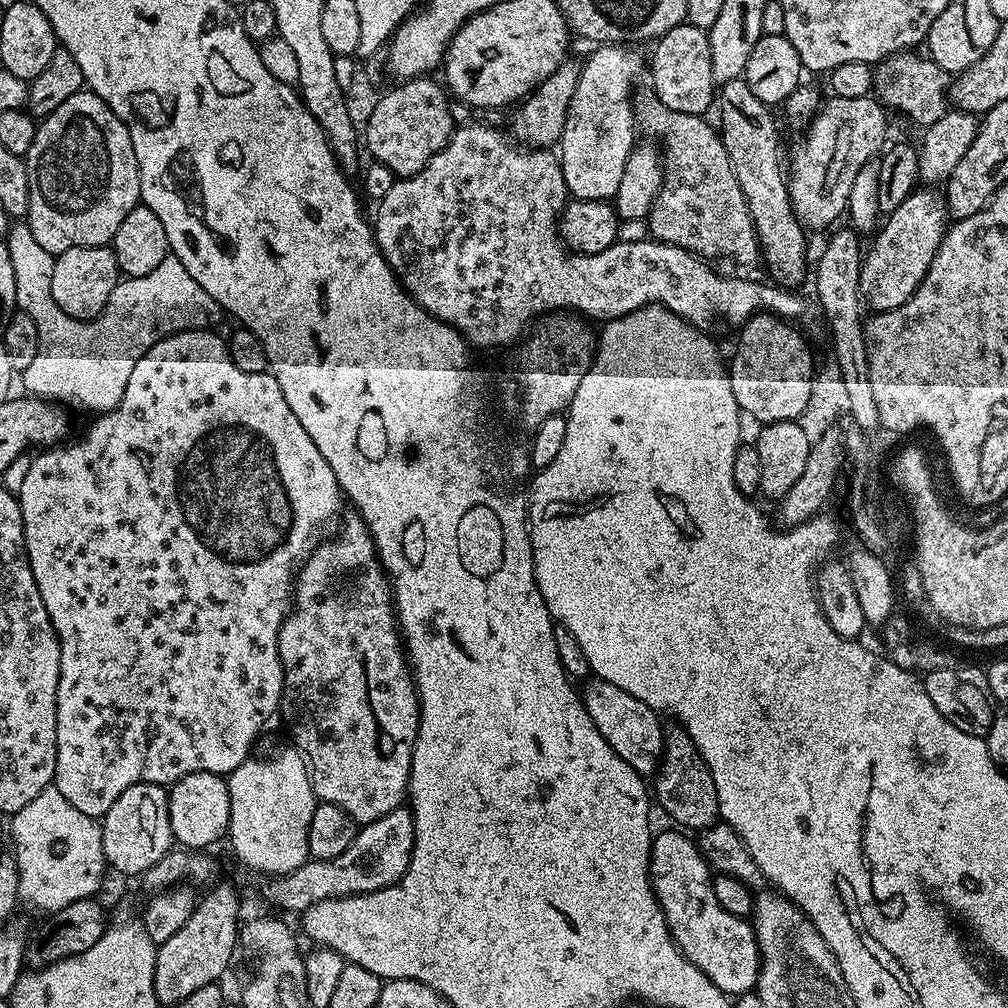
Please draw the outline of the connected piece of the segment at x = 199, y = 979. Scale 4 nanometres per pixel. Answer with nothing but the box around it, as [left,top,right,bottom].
[154,884,242,1006]

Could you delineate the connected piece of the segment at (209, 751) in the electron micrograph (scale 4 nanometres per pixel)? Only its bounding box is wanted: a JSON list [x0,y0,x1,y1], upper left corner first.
[18,328,342,818]

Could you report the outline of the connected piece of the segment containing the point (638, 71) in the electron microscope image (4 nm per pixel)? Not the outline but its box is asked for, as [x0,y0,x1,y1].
[558,44,646,201]

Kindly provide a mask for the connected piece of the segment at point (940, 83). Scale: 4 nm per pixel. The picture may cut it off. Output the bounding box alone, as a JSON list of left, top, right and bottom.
[874,50,950,129]

